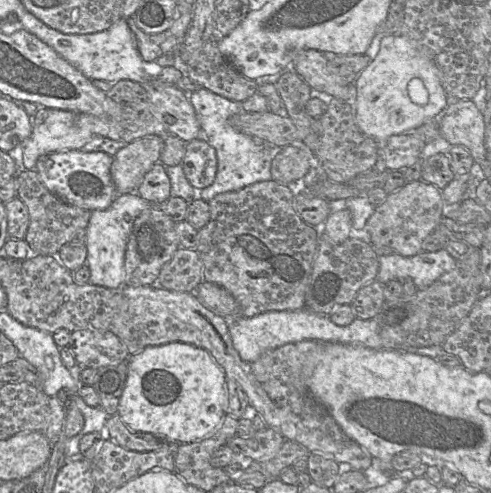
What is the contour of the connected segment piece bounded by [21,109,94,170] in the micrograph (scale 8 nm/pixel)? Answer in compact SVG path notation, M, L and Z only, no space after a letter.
M50 109L46 120L40 125L33 124L31 135L21 144L24 167L28 170L35 169L38 158L44 154L81 150L93 136L90 130L80 126L76 113Z

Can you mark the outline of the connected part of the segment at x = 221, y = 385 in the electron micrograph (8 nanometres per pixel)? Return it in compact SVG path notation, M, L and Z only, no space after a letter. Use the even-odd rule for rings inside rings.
M171 342L131 355L117 413L127 427L178 444L204 439L221 424L226 406L226 376L203 348Z

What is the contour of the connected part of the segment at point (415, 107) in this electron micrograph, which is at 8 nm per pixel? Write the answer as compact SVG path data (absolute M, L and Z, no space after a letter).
M398 33L383 38L375 59L358 75L350 107L359 129L380 146L391 136L437 121L447 105L448 97L435 63Z

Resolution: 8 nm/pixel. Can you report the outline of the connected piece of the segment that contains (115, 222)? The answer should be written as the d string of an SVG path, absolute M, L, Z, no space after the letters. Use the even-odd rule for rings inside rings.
M133 192L116 195L108 208L91 212L90 220L85 230L86 264L90 269L89 282L91 284L111 289L121 288L125 285L125 251L133 222L152 205L137 192Z

